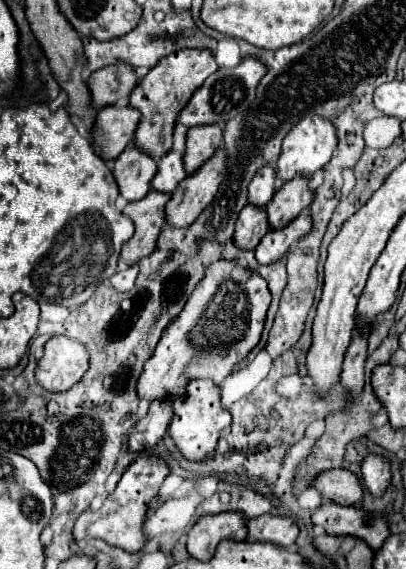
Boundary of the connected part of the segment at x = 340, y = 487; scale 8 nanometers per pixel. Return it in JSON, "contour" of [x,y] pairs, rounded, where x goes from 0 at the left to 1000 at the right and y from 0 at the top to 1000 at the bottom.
{"contour":[[[808,824],[778,835],[768,856],[788,863],[788,870],[833,888],[872,888],[892,877],[892,856],[882,838],[852,824]]]}

